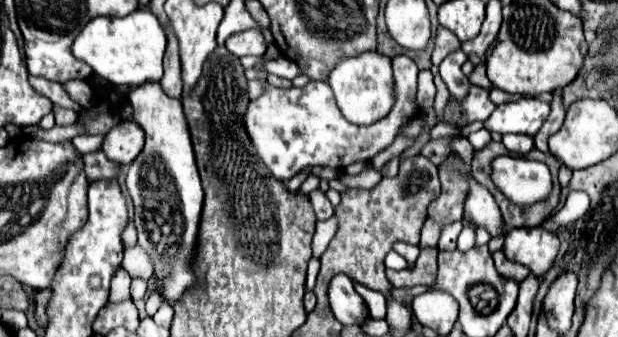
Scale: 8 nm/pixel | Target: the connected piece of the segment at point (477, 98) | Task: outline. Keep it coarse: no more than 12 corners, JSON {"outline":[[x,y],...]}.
{"outline":[[470,85],[462,101],[450,97],[442,123],[486,121],[496,105],[490,91]]}

